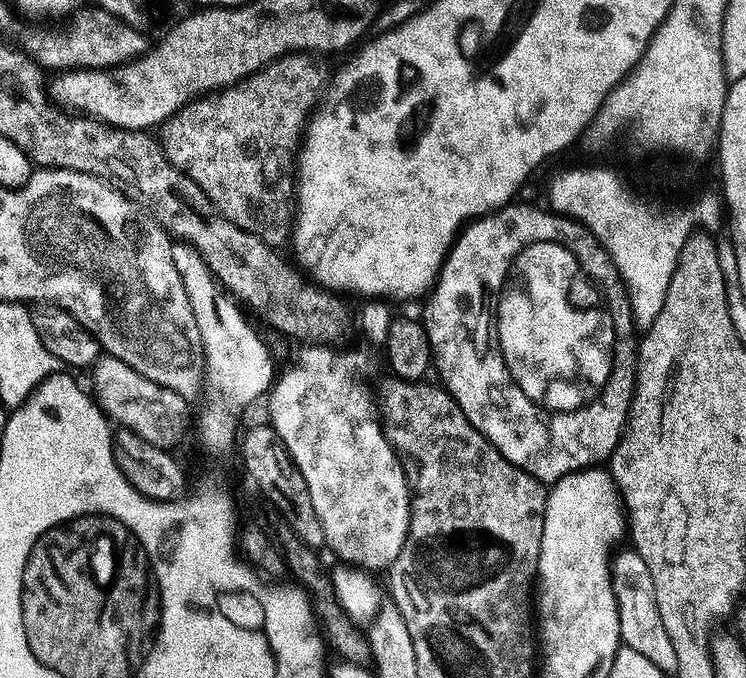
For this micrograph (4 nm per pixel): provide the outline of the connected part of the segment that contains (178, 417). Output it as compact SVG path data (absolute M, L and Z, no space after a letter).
M104 354L91 369L92 384L96 387L94 399L105 416L113 425L128 428L138 438L146 438L150 446L176 450L184 440L188 427L193 427L194 412L190 409L190 401L180 397L174 390L163 388L149 378L143 377L138 370L132 369L126 362Z

